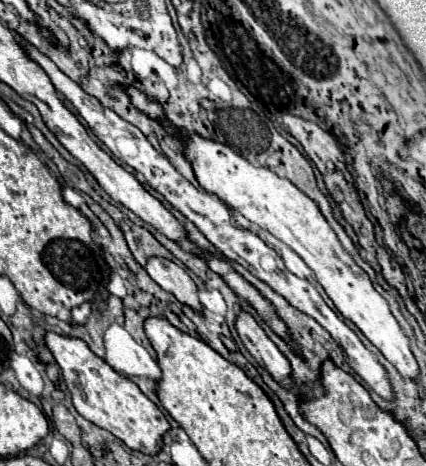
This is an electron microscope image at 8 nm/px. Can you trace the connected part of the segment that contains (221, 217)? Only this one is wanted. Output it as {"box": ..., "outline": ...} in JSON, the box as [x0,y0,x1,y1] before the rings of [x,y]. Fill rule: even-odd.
{"box":[18,37,392,399],"outline":[[[18,37],[18,41],[20,41],[20,45],[26,49],[26,53],[48,73],[48,77],[52,79],[56,91],[60,91],[60,93],[76,107],[78,115],[88,123],[90,131],[110,149],[110,153],[112,153],[116,159],[120,159],[122,163],[130,165],[134,171],[138,171],[138,173],[146,179],[146,183],[148,183],[152,189],[156,189],[158,193],[162,193],[164,199],[166,199],[174,209],[178,209],[188,221],[192,221],[192,223],[204,233],[204,237],[206,237],[226,259],[240,263],[242,267],[246,267],[248,271],[252,271],[260,281],[264,281],[266,285],[270,285],[276,293],[280,293],[292,307],[296,307],[298,311],[302,311],[302,313],[306,313],[308,317],[316,319],[316,321],[334,337],[334,341],[340,345],[340,349],[344,351],[346,361],[350,363],[350,367],[352,367],[378,395],[382,395],[384,399],[390,399],[390,397],[392,397],[392,387],[390,387],[390,381],[388,381],[388,377],[386,377],[384,367],[382,367],[382,365],[376,361],[376,357],[362,345],[362,341],[356,337],[356,333],[354,333],[342,319],[336,317],[336,313],[324,303],[324,299],[320,297],[320,293],[314,289],[314,285],[312,285],[308,279],[300,279],[300,277],[296,277],[294,273],[290,273],[290,271],[284,267],[284,261],[280,259],[280,255],[278,255],[274,249],[270,249],[258,235],[254,235],[254,233],[250,233],[250,231],[246,231],[246,229],[234,227],[234,225],[230,223],[228,207],[226,207],[218,197],[214,197],[214,195],[210,195],[210,193],[206,193],[206,191],[202,191],[202,189],[190,185],[190,183],[170,165],[170,161],[168,161],[162,153],[158,153],[158,151],[148,143],[148,139],[144,137],[144,133],[142,133],[138,127],[134,127],[134,125],[130,125],[128,121],[120,119],[112,109],[104,109],[98,99],[90,97],[86,91],[82,91],[78,83],[74,83],[72,79],[68,79],[68,77],[66,77],[46,55],[42,55],[36,47],[32,47],[30,43],[26,43],[22,37]]]}

